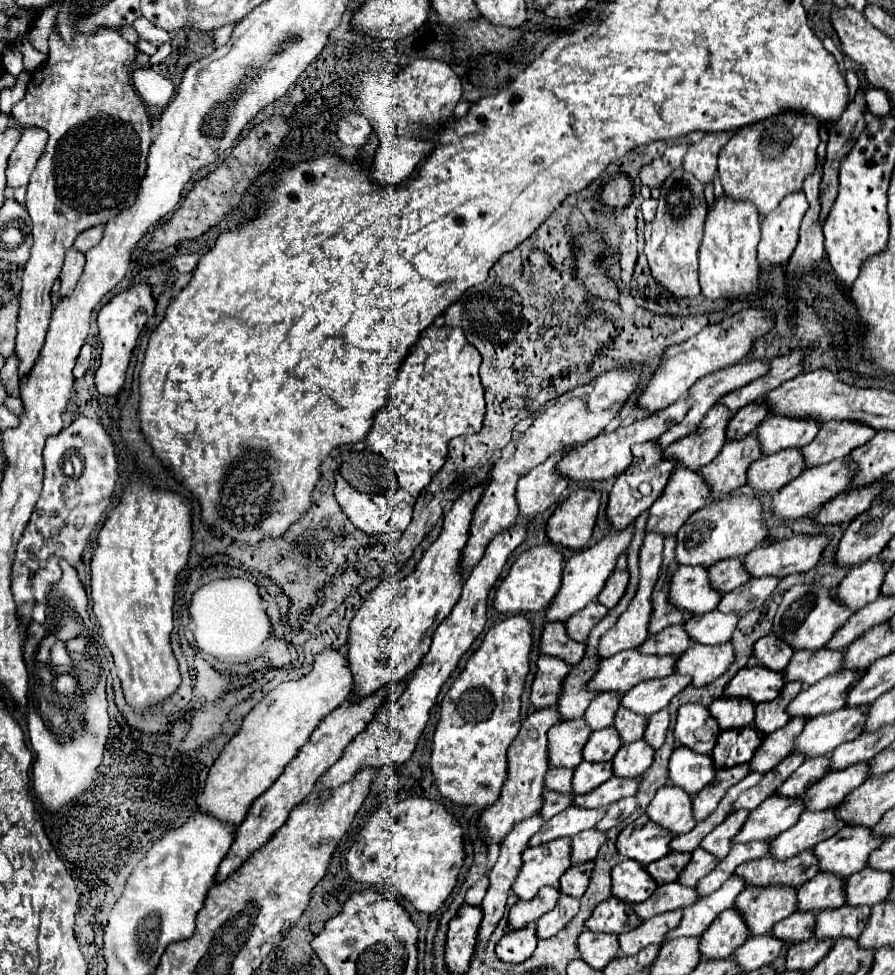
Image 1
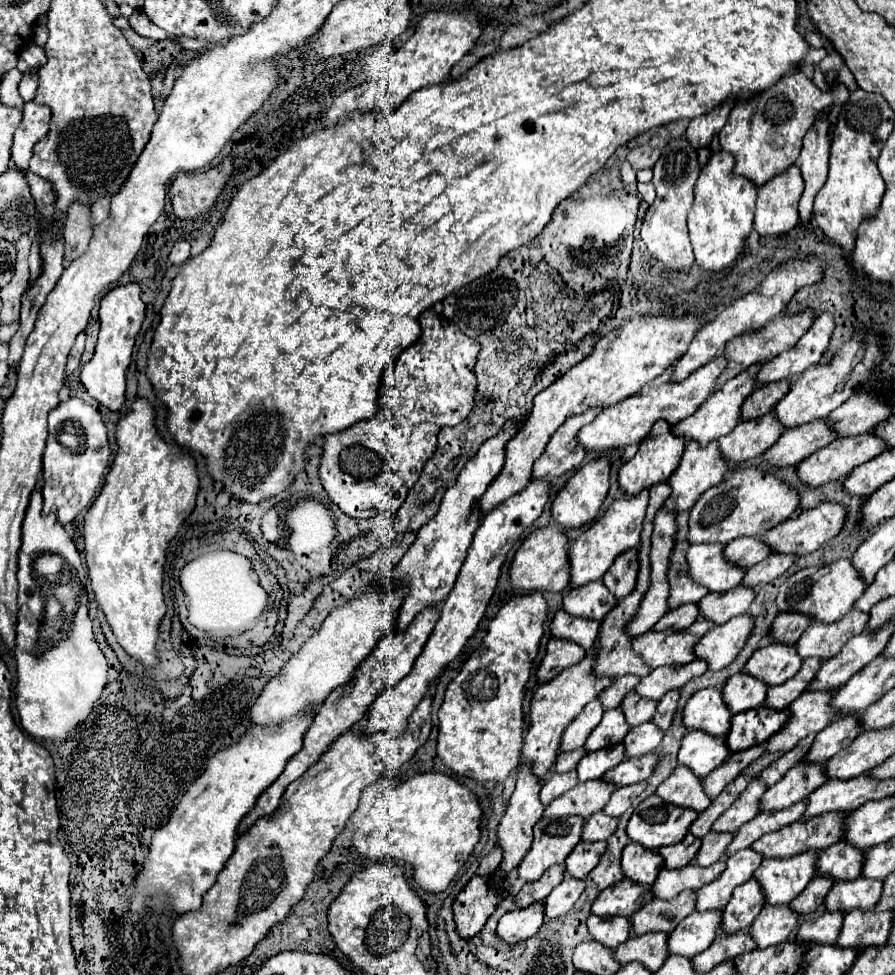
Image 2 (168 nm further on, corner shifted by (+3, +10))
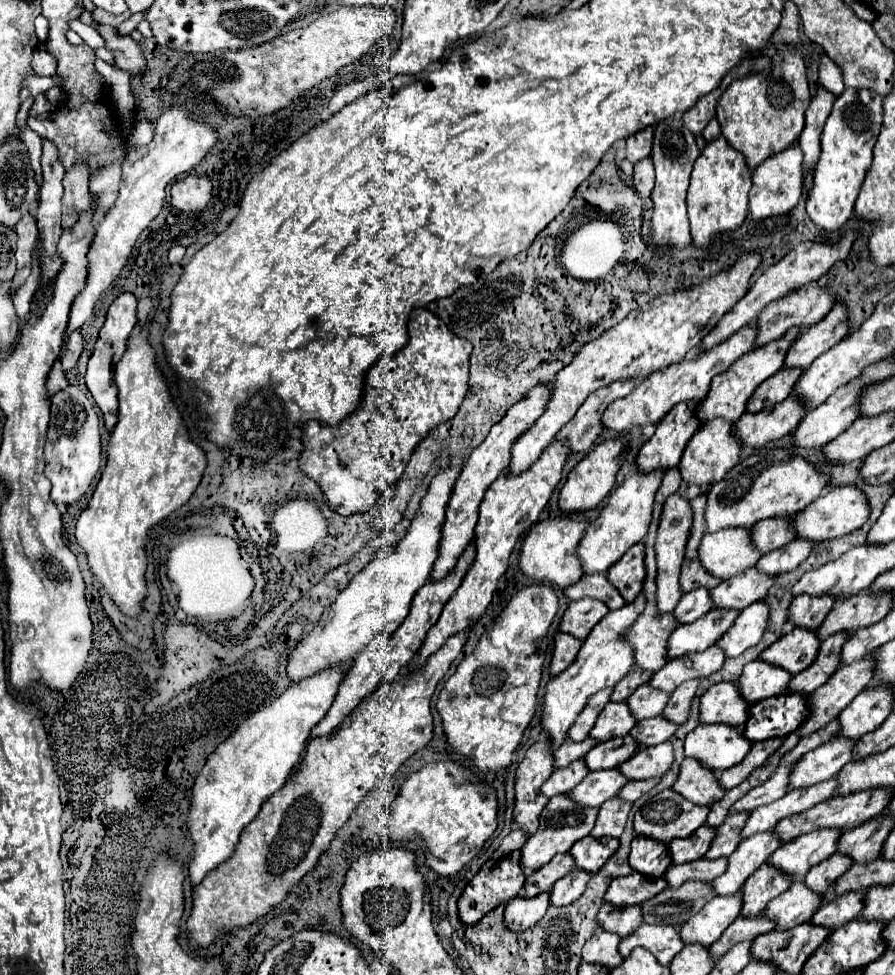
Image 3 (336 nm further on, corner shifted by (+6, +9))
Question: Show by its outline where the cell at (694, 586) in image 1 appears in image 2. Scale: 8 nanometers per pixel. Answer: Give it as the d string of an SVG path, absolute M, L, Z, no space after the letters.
M692 544L686 558L692 580L706 586L710 592L736 588L746 572L746 568L736 568L736 564L724 560L722 544Z

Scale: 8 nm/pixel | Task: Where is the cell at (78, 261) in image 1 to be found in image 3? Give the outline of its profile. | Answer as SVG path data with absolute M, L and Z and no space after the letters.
M73 165L73 169L65 173L63 179L65 195L63 195L63 215L61 215L63 229L73 227L79 221L81 213L91 209L91 195L87 185L89 185L89 171L85 169L85 165Z

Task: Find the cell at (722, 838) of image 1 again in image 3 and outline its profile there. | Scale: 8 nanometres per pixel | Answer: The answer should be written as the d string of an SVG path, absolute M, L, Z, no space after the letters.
M779 765L779 769L761 785L751 789L745 797L741 797L737 803L733 803L733 807L729 809L729 813L751 813L753 809L773 803L777 801L781 795L787 793L787 779L789 779L789 769L785 765Z

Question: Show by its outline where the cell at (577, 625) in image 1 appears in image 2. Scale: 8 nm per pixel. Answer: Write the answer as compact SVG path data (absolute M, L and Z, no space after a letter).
M600 580L564 592L564 610L572 616L588 620L602 620L616 606L616 602L618 600Z

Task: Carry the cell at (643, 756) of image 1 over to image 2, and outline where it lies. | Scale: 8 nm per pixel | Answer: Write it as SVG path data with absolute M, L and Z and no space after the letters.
M644 722L640 726L630 728L630 732L624 738L626 754L628 756L644 756L648 752L654 752L662 740L664 732L654 722Z

